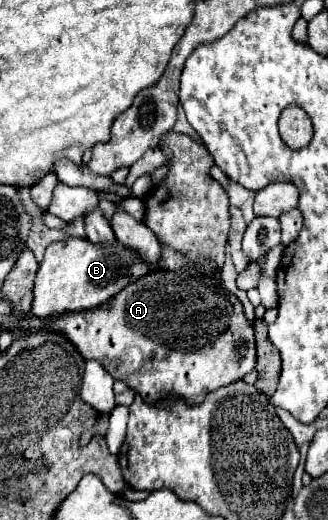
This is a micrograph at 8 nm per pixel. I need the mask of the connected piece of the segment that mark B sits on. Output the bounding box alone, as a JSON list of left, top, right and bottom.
[31,235,153,317]

